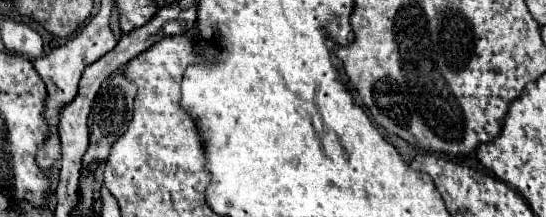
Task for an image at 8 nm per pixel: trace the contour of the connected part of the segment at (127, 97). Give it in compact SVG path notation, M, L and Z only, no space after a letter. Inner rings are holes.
M123 72L105 80L105 84L101 86L101 90L99 90L99 94L93 102L91 114L89 114L89 148L83 156L83 168L89 168L93 164L99 164L99 162L107 160L111 144L127 130L127 124L131 122L135 94L137 94L135 84L129 82Z

